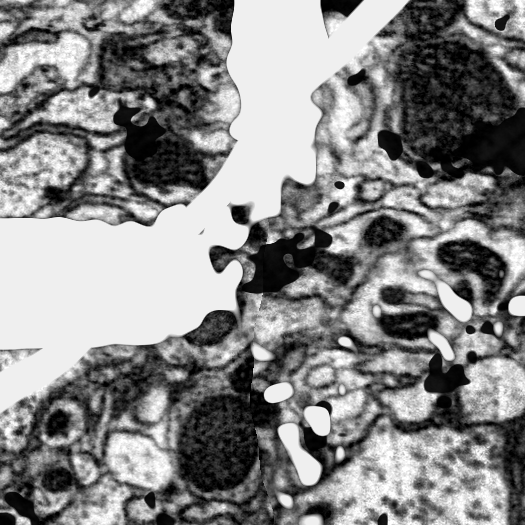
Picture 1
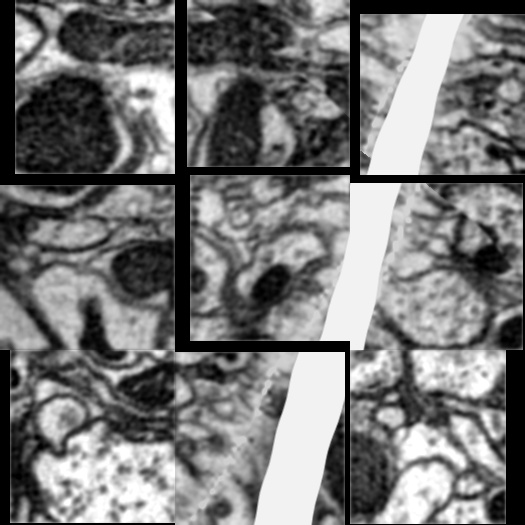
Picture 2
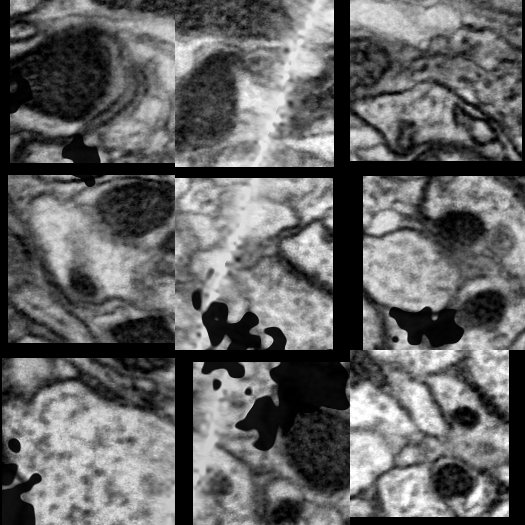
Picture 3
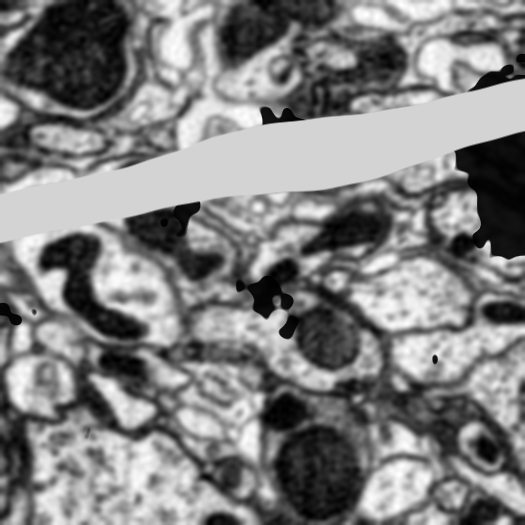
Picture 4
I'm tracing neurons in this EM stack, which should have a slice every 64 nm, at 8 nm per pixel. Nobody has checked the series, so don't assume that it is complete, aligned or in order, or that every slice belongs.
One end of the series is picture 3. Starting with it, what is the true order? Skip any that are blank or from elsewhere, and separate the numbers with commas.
3, 2, 4, 1

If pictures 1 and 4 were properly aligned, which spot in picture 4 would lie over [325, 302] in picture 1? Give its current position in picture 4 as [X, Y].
[211, 308]

